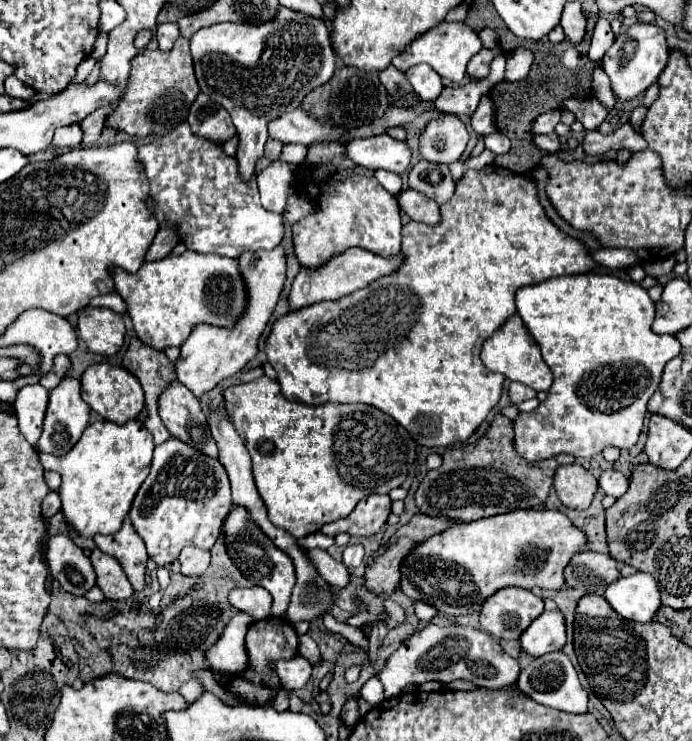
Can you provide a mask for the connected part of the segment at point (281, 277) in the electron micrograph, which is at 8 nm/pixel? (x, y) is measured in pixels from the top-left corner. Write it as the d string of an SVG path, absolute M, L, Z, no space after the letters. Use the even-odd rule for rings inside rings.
M277 246L271 252L243 252L239 256L239 270L247 282L247 310L243 318L235 324L235 328L217 328L211 324L195 326L191 336L183 342L181 354L175 362L177 382L187 386L195 398L201 398L221 380L237 374L247 362L255 358L259 336L275 310L285 282L285 250Z

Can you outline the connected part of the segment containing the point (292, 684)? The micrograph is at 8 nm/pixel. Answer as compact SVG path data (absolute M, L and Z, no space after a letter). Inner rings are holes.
M295 656L293 660L279 660L275 662L275 668L279 672L279 678L285 690L305 688L311 680L311 670L313 670L311 664L301 656Z

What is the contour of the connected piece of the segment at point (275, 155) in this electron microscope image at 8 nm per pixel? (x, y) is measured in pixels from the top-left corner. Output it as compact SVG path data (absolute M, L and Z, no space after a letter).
M269 138L265 145L264 154L267 158L271 158L271 160L279 160L279 154L281 154L282 147L283 144L278 140Z

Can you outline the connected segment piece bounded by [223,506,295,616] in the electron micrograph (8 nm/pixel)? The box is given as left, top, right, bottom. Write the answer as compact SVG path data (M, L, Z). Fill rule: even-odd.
M233 506L233 510L227 514L227 518L223 522L223 534L225 534L227 554L231 556L235 566L241 570L241 574L247 580L251 580L253 584L267 588L269 594L273 596L271 614L273 616L285 614L287 606L289 606L291 590L295 586L295 566L293 566L291 556L285 550L279 550L271 542L271 538L267 538L263 534L263 530L259 530L259 526L255 526L255 522L251 522L251 516L241 506Z

